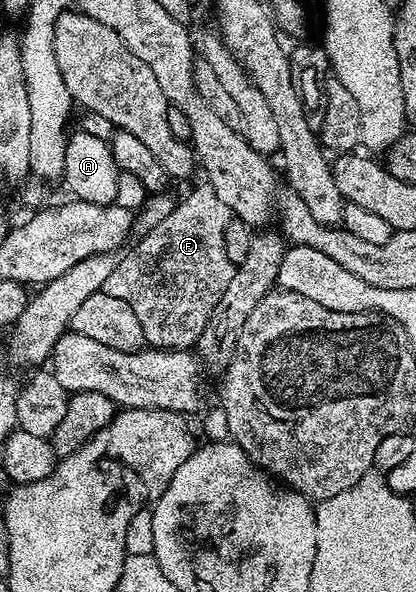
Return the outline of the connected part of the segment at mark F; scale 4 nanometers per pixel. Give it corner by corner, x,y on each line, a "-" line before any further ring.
206,184
195,186
182,199
176,201
173,212
157,224
148,234
138,239
139,243
124,258
116,261
113,272
109,272
109,280
105,280
102,293
117,296
117,300
125,300
133,312
137,312
137,320
141,320
143,341
148,347
161,350
186,350
194,347
201,336
201,328
209,324
209,316
213,316
213,308
217,308
217,300
221,300
221,292
233,280
235,265
225,256
225,228
231,223
231,210
221,204
217,192

